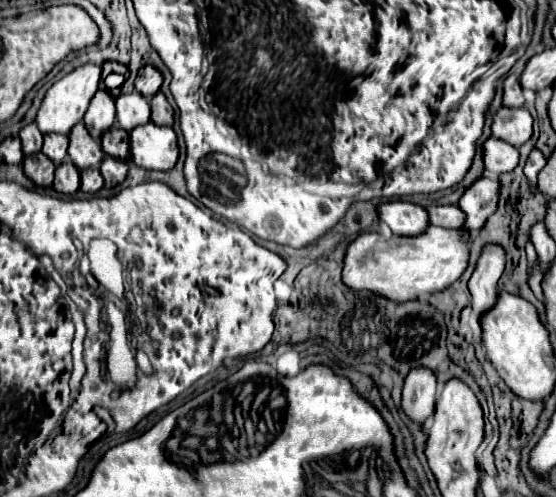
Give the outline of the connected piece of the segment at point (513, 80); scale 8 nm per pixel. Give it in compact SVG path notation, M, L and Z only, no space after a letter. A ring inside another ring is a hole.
M531 48L509 72L509 76L503 80L503 106L505 108L521 108L525 98L523 98L523 88L521 88L521 82L519 82L519 74L521 70L525 68L527 60L535 54L535 48Z

